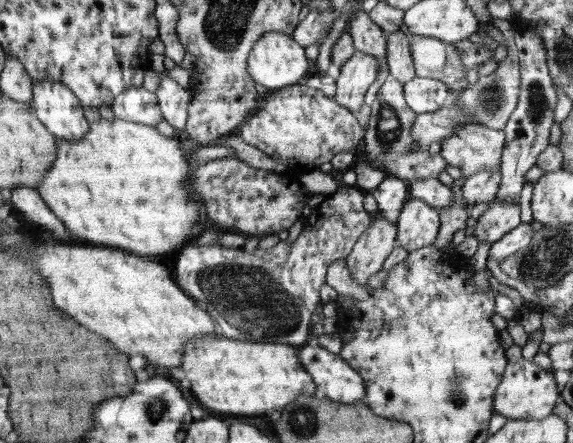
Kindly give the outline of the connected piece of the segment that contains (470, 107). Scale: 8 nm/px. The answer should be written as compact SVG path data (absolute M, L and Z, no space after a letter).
M511 44L511 58L505 57L489 76L473 76L465 90L451 96L451 99L443 108L435 112L417 115L410 126L410 135L419 145L432 148L435 143L441 142L467 121L478 122L487 128L503 131L518 103L520 85L520 60L517 60L517 50Z

